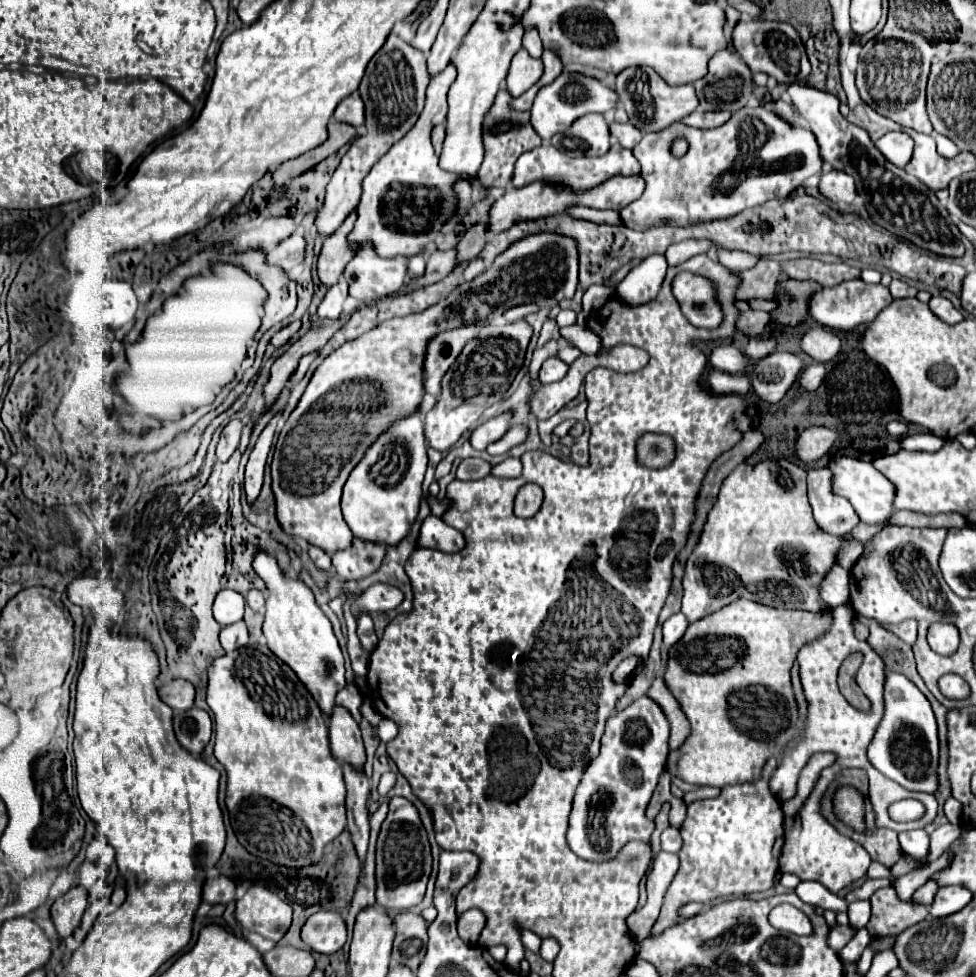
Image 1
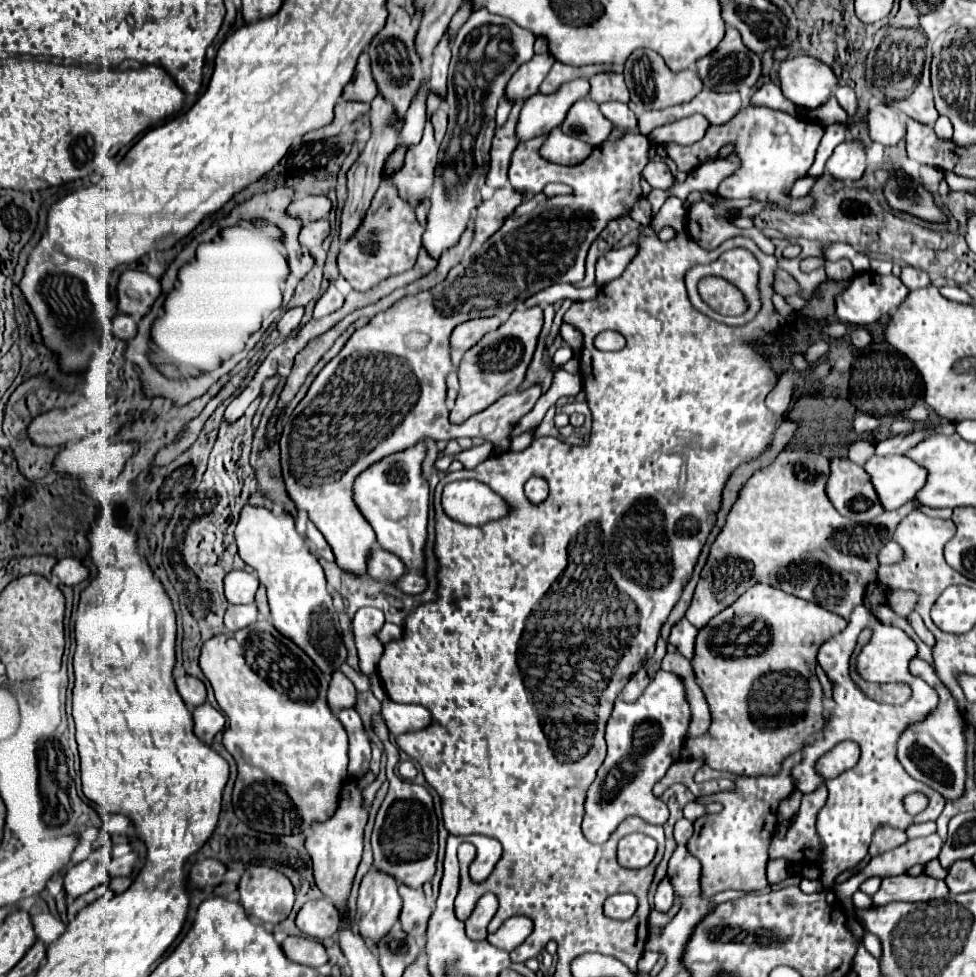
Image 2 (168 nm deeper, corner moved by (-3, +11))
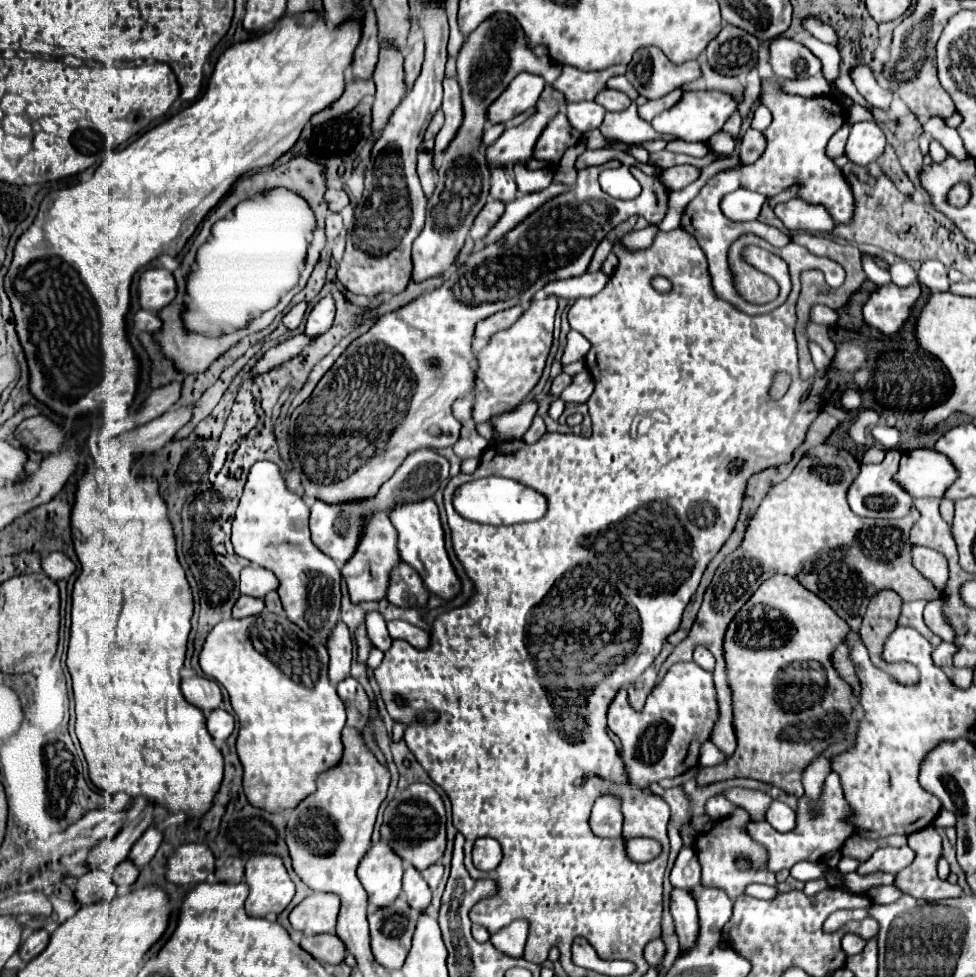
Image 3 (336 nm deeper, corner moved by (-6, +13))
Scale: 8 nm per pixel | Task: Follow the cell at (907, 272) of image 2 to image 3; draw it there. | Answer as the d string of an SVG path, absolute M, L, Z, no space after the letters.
M926 260L918 272L918 282L928 286L932 292L948 292L950 280L948 270L938 260Z

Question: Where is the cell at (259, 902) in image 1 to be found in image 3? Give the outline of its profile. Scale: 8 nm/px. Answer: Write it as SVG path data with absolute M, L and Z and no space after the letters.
M256 854L246 862L246 884L250 886L250 896L246 900L246 912L250 916L264 918L266 914L280 914L294 896L294 884L282 864L274 854Z

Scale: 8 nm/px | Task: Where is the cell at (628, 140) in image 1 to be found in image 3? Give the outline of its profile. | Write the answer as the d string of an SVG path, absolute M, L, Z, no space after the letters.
M604 88L598 96L596 96L596 102L602 104L606 110L610 112L620 112L620 110L626 110L630 106L630 98L620 92L620 90L612 90L612 88Z

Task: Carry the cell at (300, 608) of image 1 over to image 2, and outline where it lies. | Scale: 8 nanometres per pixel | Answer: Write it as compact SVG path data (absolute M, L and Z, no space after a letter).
M245 506L235 530L235 540L239 546L239 556L257 572L261 584L267 588L273 626L285 634L285 638L297 642L297 646L301 646L301 650L313 658L315 666L325 676L339 670L347 660L339 616L327 592L323 568L297 534L293 518L289 514L273 516L265 508Z

